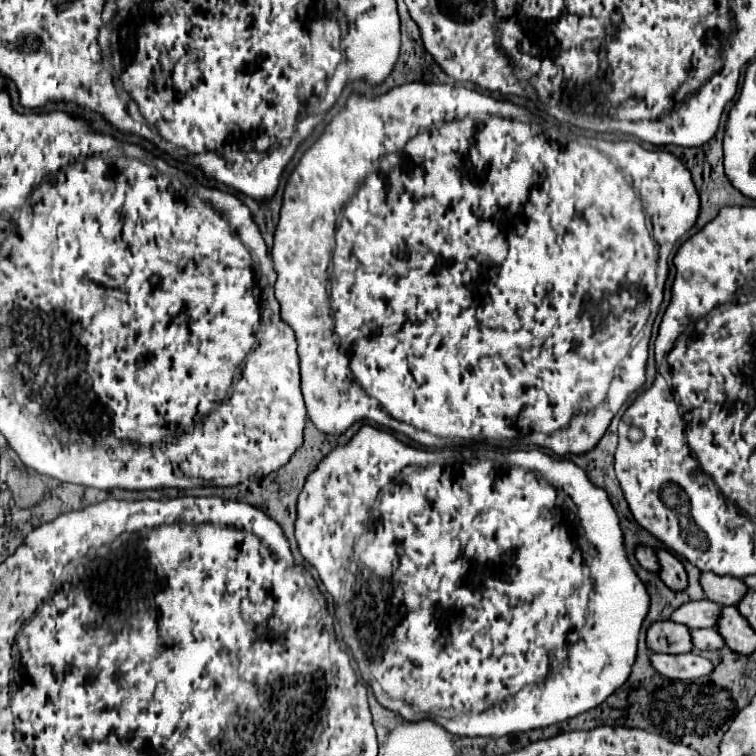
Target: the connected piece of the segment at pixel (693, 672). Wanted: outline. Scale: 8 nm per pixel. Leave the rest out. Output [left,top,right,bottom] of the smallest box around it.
[649,652,713,680]

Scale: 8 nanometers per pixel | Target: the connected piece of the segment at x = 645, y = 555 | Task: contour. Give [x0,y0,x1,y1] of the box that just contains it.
[635,546,659,572]

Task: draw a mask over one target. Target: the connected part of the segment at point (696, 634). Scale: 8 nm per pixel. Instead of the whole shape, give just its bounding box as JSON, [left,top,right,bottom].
[691,628,725,650]

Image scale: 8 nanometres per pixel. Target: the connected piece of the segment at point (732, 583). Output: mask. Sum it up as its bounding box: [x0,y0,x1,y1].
[699,572,749,606]

